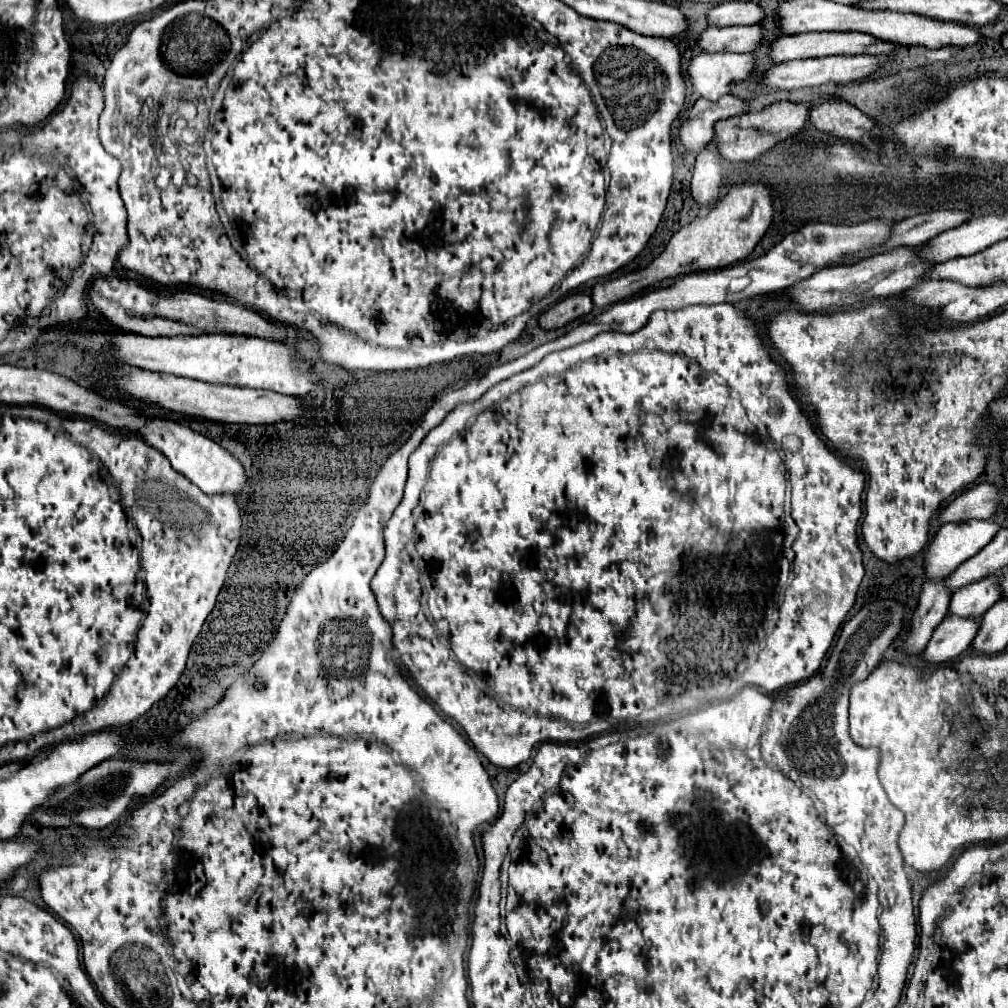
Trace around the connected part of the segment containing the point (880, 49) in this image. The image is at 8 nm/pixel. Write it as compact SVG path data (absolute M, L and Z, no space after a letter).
M810 32L810 34L794 34L794 36L782 36L776 42L770 44L768 56L774 64L788 62L788 60L798 60L798 58L820 58L820 56L830 56L830 54L886 54L892 52L896 46L888 44L884 40L878 40L870 34L864 32Z

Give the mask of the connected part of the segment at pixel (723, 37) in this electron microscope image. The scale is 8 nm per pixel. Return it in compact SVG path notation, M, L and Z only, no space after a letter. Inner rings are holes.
M708 26L696 44L704 52L752 52L762 42L760 26Z

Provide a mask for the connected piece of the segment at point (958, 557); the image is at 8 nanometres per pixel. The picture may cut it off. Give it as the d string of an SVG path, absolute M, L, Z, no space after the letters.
M968 520L968 522L956 522L956 524L940 526L936 536L926 546L926 554L924 554L924 574L926 574L926 578L928 580L946 578L948 574L952 574L958 568L958 564L962 564L964 560L978 554L994 538L994 534L998 530L1000 530L1000 526L992 520Z

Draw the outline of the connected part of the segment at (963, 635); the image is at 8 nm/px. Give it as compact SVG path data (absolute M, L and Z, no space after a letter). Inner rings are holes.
M946 616L936 626L932 640L922 652L922 660L926 662L926 666L940 666L956 660L968 650L976 632L978 632L978 620L970 618L962 620L958 616Z

